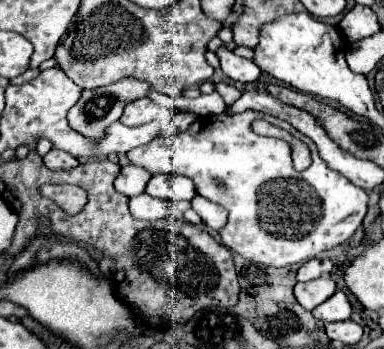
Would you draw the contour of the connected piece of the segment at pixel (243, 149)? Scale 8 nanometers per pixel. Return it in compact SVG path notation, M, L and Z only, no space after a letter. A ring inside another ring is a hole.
M248 110L242 114L218 114L218 116L200 116L196 118L196 122L184 130L178 132L174 136L158 136L156 140L152 140L146 146L134 148L128 152L128 158L132 164L146 168L150 174L182 174L194 180L196 184L196 192L204 198L208 198L210 202L220 204L222 208L228 210L228 222L226 226L222 226L218 230L222 244L240 254L242 258L256 262L256 264L264 264L264 266L288 266L288 264L298 264L298 262L306 262L310 258L316 258L320 252L332 250L334 246L346 242L356 228L362 224L364 216L366 216L366 204L368 204L368 194L362 188L356 188L350 180L346 180L344 176L340 176L338 172L332 172L324 160L320 160L318 156L318 148L316 144L304 136L302 132L298 132L296 128L292 128L292 124L268 116L264 112L256 112L256 110ZM262 118L268 120L270 124L290 132L294 138L306 142L306 146L312 152L312 166L304 172L296 172L292 168L292 144L280 138L266 138L266 136L258 136L252 132L250 124L252 120ZM216 180L220 180L226 188L220 190L216 186Z

